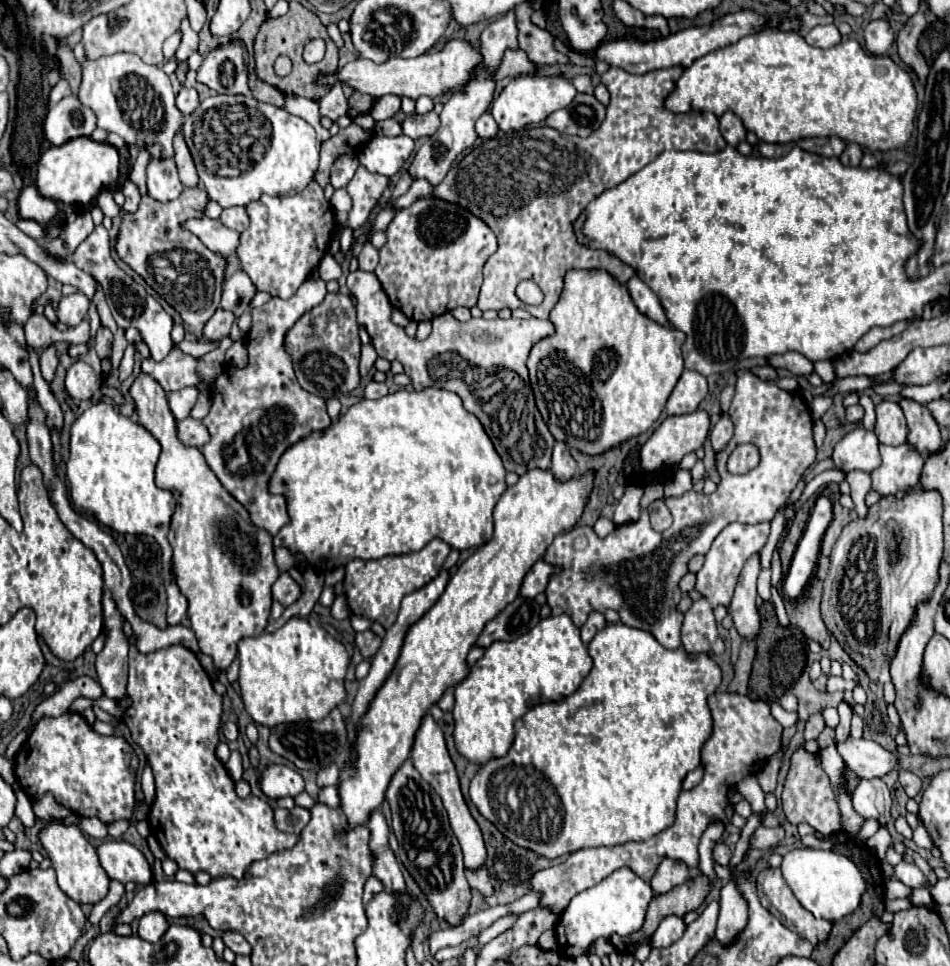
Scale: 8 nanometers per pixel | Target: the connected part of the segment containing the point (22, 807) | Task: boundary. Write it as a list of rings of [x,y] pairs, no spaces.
[[[23,790],[16,791],[15,795],[17,800],[15,815],[26,827],[32,827],[35,824],[35,814],[29,797]]]

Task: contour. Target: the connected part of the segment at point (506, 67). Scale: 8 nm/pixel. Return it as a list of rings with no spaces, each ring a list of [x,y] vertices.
[[[507,48],[501,58],[501,64],[493,72],[489,72],[489,78],[493,82],[499,82],[503,78],[515,78],[517,74],[537,74],[537,70],[539,70],[539,66],[535,62],[531,62],[529,56],[521,48],[517,48],[517,50]]]

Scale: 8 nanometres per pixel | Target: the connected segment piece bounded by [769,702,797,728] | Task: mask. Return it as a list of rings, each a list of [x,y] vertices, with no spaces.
[[[771,702],[769,706],[771,706],[771,714],[781,722],[783,728],[789,728],[789,726],[793,726],[793,724],[797,722],[797,714],[795,714],[795,712],[787,712],[787,710],[783,710],[777,702]]]

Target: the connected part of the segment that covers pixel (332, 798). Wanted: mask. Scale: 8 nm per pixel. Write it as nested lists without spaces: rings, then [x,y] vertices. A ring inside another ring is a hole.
[[[325,786],[325,788],[321,788],[319,796],[317,796],[317,802],[325,804],[325,806],[331,806],[331,808],[337,808],[339,806],[337,786]]]

